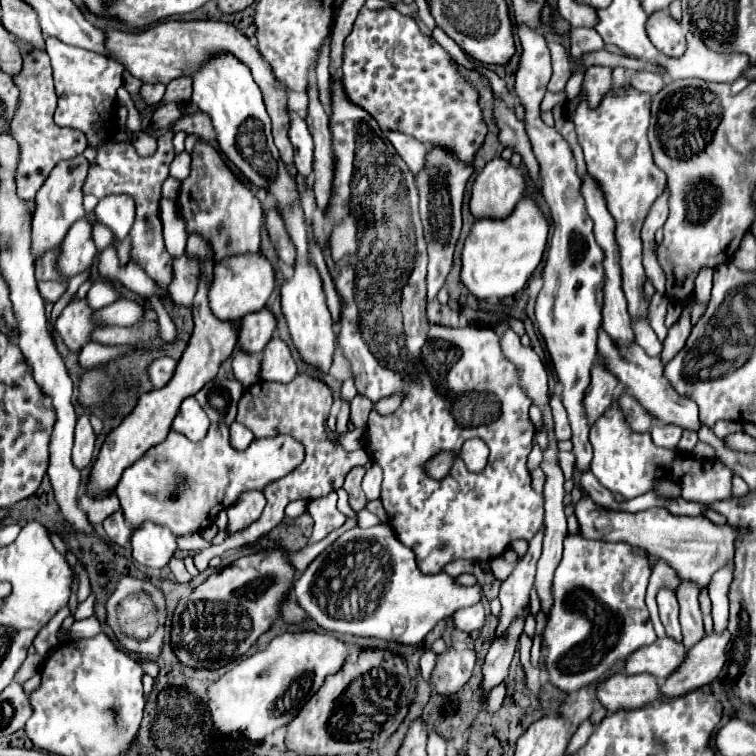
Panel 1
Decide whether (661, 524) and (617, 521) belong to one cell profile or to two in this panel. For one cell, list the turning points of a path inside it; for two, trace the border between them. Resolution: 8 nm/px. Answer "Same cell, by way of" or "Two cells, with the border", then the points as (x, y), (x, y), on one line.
Same cell, by way of (638, 527)

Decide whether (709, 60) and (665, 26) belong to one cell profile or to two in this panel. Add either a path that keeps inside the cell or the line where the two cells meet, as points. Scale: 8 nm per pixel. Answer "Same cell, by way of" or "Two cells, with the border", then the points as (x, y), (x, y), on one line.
Two cells, with the border (660, 54), (673, 59), (683, 56), (684, 52), (686, 52), (687, 50), (687, 40), (685, 37), (686, 30)

